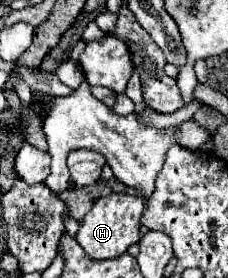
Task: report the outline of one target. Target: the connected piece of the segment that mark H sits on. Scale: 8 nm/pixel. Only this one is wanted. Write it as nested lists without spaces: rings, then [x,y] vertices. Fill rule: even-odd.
[[[111,193],[107,197],[99,197],[91,211],[81,221],[77,241],[85,249],[91,259],[115,259],[127,251],[129,245],[139,243],[139,227],[145,211],[145,203],[141,197],[131,197],[125,193]]]

